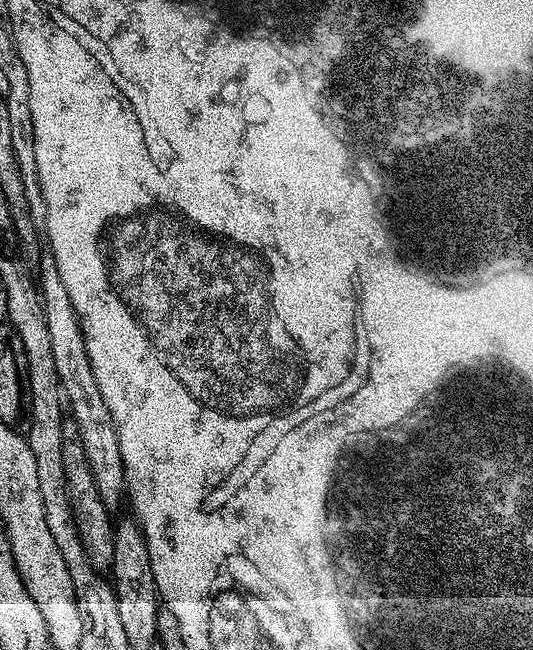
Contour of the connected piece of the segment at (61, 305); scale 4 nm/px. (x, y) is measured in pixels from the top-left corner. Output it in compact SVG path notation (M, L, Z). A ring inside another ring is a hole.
M50 254L41 255L38 271L38 289L40 299L44 301L46 327L50 330L50 347L54 353L54 366L58 370L60 391L66 397L67 411L80 431L80 441L86 450L90 470L94 470L98 494L109 510L116 510L116 507L120 503L124 504L126 500L124 463L122 450L118 446L116 423L110 414L110 406L106 406L102 398L102 390L98 390L98 382L94 378L94 370L86 354L80 319L74 310L74 304L70 302L70 294L66 294L66 286L63 285L58 266Z

